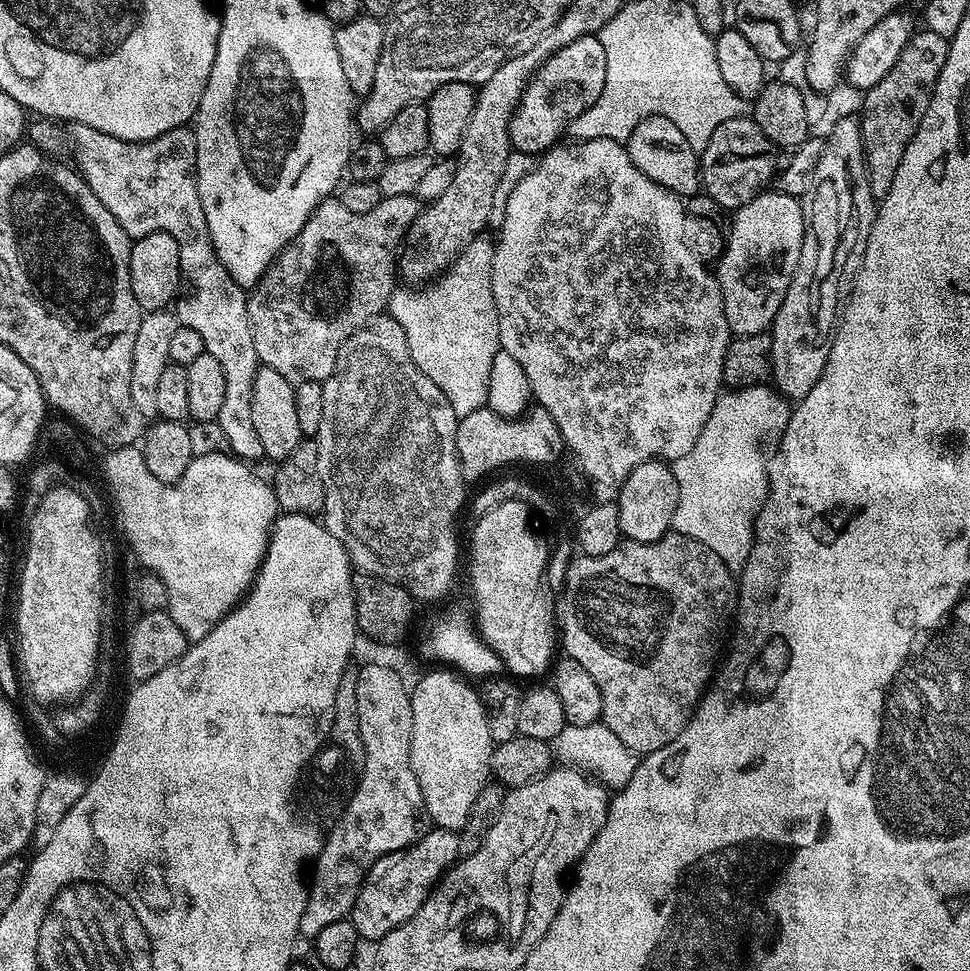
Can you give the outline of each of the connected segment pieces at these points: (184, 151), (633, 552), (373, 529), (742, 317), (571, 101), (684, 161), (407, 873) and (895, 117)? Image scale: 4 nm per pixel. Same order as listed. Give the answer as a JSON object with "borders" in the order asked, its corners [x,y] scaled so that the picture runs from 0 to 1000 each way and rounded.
{"borders":[[[[73,129],[72,148],[78,151],[77,172],[85,184],[97,196],[97,204],[118,220],[122,233],[130,237],[134,245],[170,239],[184,249],[186,263],[186,300],[179,310],[179,320],[187,335],[201,340],[208,348],[210,361],[215,363],[229,377],[229,386],[233,388],[233,410],[229,414],[229,422],[225,422],[223,435],[236,455],[236,467],[253,475],[269,473],[272,470],[270,455],[262,444],[262,425],[258,422],[258,414],[262,406],[262,389],[270,377],[266,365],[262,360],[262,352],[258,348],[258,332],[256,331],[256,307],[253,298],[237,286],[233,274],[225,266],[219,252],[216,237],[212,233],[212,220],[208,220],[208,204],[204,204],[202,191],[202,138],[197,131],[180,132],[158,144],[134,146],[126,142],[118,142],[113,138],[105,138],[105,134],[97,134],[97,130]]],[[[690,547],[689,551],[678,554],[678,558],[663,560],[643,556],[633,566],[629,566],[629,571],[620,573],[598,571],[595,574],[595,577],[587,579],[586,586],[581,589],[581,607],[577,610],[577,619],[574,617],[571,622],[571,643],[575,648],[575,659],[579,664],[580,675],[592,678],[592,682],[597,682],[608,693],[608,698],[616,702],[616,711],[621,715],[621,745],[629,752],[633,752],[633,756],[641,760],[641,764],[651,774],[667,777],[674,772],[682,772],[682,768],[701,759],[703,752],[712,742],[722,718],[730,712],[736,699],[740,681],[747,670],[748,660],[757,643],[761,613],[760,594],[748,583],[748,579],[744,579],[744,575],[740,575],[740,571],[732,566],[732,562],[724,562],[724,558],[707,554],[695,547]]],[[[393,323],[385,327],[380,334],[374,334],[365,345],[355,353],[354,359],[346,370],[346,381],[339,391],[333,392],[332,400],[332,435],[325,447],[328,459],[328,488],[332,488],[334,502],[334,522],[332,524],[332,539],[334,543],[353,558],[353,562],[363,576],[364,586],[370,587],[376,593],[389,593],[403,601],[419,607],[426,619],[454,618],[466,606],[470,597],[470,584],[475,584],[476,568],[470,557],[470,530],[474,522],[479,522],[478,502],[480,495],[474,482],[472,463],[469,461],[469,445],[472,429],[468,426],[468,418],[460,414],[460,406],[431,381],[427,369],[423,365],[423,356],[419,352],[419,344],[414,336],[403,323]]],[[[789,196],[758,215],[755,236],[736,283],[742,290],[748,332],[756,347],[792,342],[810,307],[829,244],[829,210],[814,200]]],[[[618,36],[601,37],[588,43],[588,47],[579,47],[579,51],[575,51],[564,62],[560,73],[569,78],[587,78],[588,81],[594,82],[594,91],[580,91],[577,87],[557,87],[552,91],[552,85],[548,84],[540,90],[532,109],[532,116],[529,117],[524,131],[524,141],[533,157],[564,157],[574,147],[575,142],[585,137],[588,126],[592,126],[596,117],[608,113],[608,109],[616,105],[621,89],[625,89],[625,51],[621,51]]],[[[668,119],[658,126],[645,145],[645,151],[654,171],[658,171],[658,175],[662,175],[666,183],[674,183],[678,192],[687,192],[687,196],[702,204],[710,204],[709,202],[723,197],[720,159],[711,150],[707,138],[703,138],[703,134],[699,134],[699,130],[691,126],[691,122]]],[[[446,852],[423,871],[406,875],[386,888],[386,892],[375,903],[375,910],[371,913],[361,944],[372,969],[393,968],[398,962],[402,962],[402,958],[419,951],[438,931],[445,921],[445,916],[458,903],[458,899],[475,885],[473,866],[471,858]]],[[[956,31],[941,32],[938,43],[934,43],[934,51],[930,51],[926,64],[922,64],[918,76],[913,76],[905,89],[890,96],[891,112],[885,115],[885,123],[891,174],[900,203],[912,202],[922,187],[926,167],[930,167],[930,159],[934,159],[934,150],[938,150],[938,142],[942,142],[946,126],[951,126],[951,117],[955,117],[955,109],[959,109],[967,76],[971,76],[971,68],[975,68],[977,42],[971,39],[971,35]]]]}

